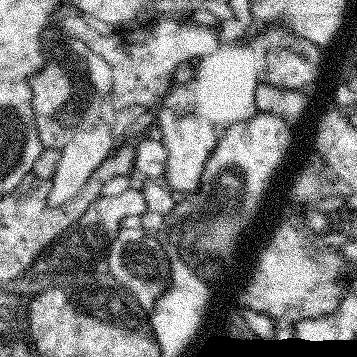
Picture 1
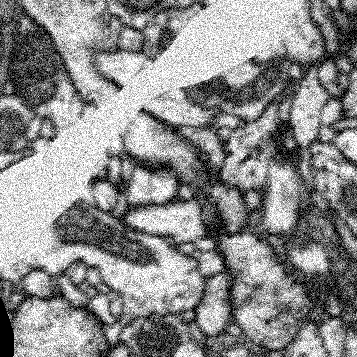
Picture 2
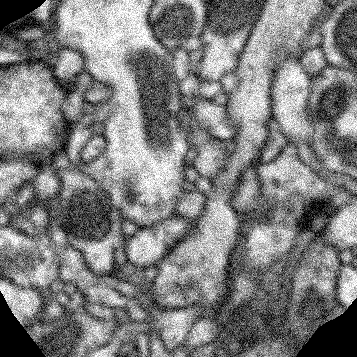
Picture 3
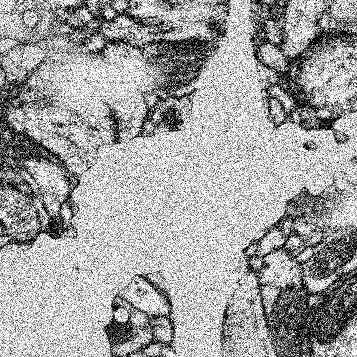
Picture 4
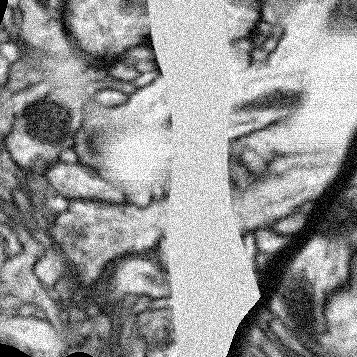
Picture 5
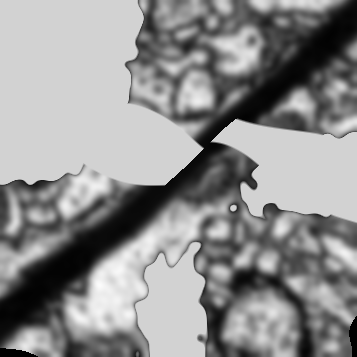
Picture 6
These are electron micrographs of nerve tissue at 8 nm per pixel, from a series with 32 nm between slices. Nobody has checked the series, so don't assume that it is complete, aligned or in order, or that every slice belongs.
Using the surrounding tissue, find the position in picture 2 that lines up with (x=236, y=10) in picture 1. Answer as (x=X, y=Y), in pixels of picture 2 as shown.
(x=311, y=249)

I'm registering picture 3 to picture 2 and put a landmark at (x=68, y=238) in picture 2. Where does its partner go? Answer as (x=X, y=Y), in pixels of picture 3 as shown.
(x=132, y=65)

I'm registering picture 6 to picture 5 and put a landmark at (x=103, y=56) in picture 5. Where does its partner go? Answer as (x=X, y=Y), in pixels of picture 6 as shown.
(x=245, y=286)

